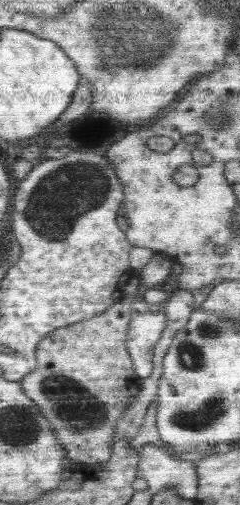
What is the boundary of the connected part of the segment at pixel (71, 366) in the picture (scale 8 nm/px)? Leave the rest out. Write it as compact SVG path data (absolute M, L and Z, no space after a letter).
M152 256L138 275L139 285L133 296L124 295L104 313L66 326L43 337L35 351L36 367L20 380L24 393L40 408L50 422L56 439L76 465L98 465L112 455L112 438L117 419L138 395L142 378L136 374L126 349L127 330L135 313L132 300L144 296L149 288L162 287L172 275L169 257Z

